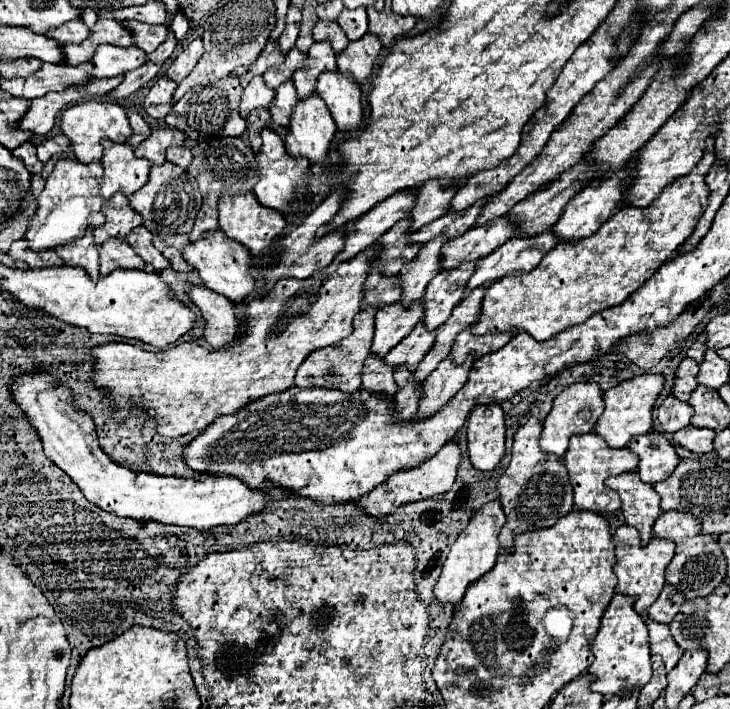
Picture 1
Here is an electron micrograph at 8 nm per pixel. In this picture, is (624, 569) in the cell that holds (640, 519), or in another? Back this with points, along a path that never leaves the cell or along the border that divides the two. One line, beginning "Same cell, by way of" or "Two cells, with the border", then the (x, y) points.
Two cells, with the border (626, 524), (637, 529), (642, 544), (644, 545), (647, 545), (647, 543), (649, 543), (649, 541), (654, 536)

